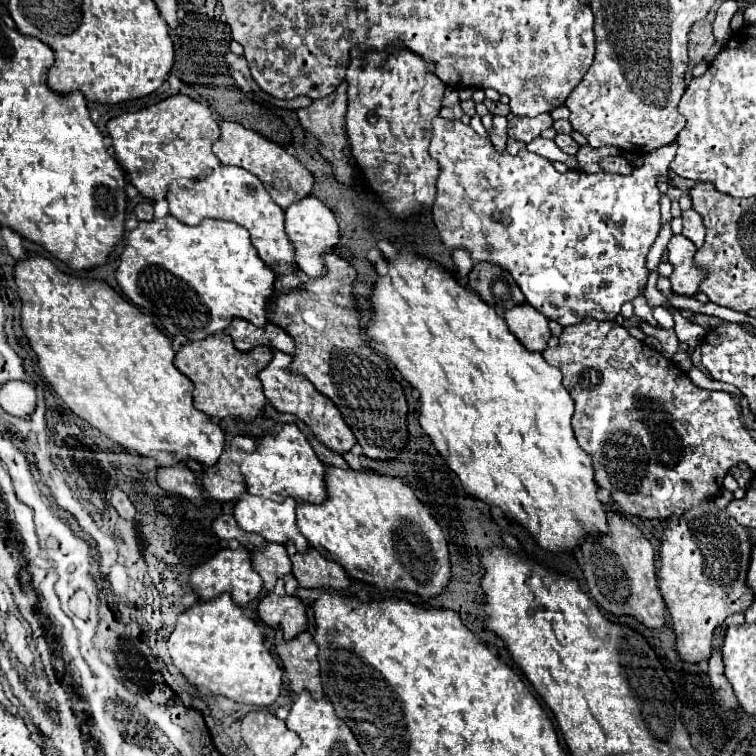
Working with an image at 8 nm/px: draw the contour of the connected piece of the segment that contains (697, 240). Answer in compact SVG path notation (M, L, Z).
M689 208L689 210L683 210L681 218L683 218L683 232L681 234L685 238L689 238L697 248L701 248L703 238L705 238L705 230L703 230L703 222L701 222L699 214L693 208Z

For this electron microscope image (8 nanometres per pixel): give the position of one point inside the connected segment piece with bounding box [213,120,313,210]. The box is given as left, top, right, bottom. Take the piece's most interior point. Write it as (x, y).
(237, 146)

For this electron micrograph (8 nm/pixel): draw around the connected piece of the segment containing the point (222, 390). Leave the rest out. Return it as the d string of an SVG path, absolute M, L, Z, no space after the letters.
M215 334L201 342L189 342L187 346L183 346L175 356L175 366L195 384L193 406L197 410L215 418L237 416L243 422L251 422L263 412L267 404L257 374L271 362L271 358L271 348L257 346L251 354L243 354L235 350L227 334Z

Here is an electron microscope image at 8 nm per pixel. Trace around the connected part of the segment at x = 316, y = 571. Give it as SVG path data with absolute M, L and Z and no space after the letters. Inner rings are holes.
M287 542L287 554L293 564L293 576L303 588L323 588L323 590L345 590L351 580L341 566L333 560L327 560L317 550L309 548L307 552L299 554L295 546Z

